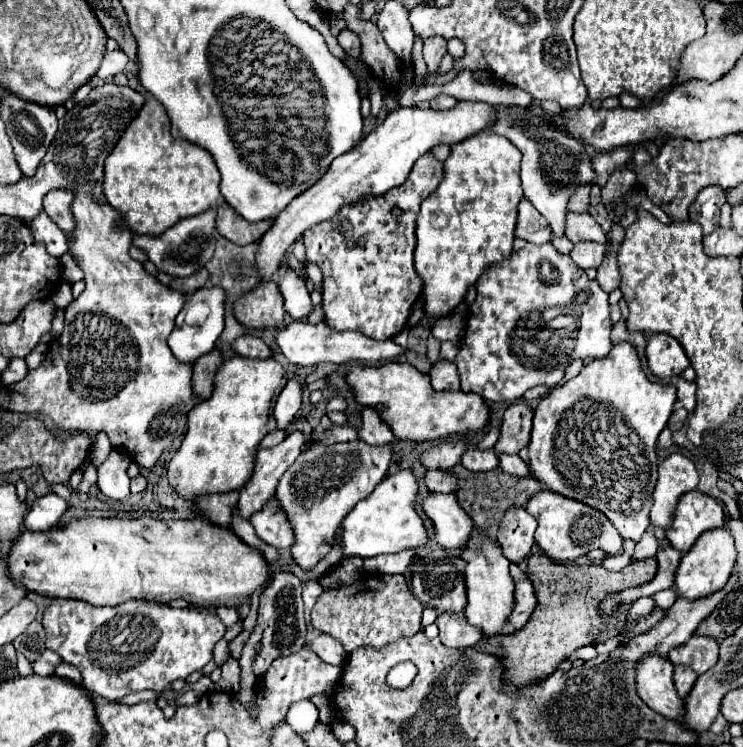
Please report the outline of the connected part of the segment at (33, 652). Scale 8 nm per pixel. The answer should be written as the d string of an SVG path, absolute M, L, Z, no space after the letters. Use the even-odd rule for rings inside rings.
M41 621L29 623L29 627L13 641L13 645L27 657L27 661L39 659L39 655L45 649L45 631L41 627Z

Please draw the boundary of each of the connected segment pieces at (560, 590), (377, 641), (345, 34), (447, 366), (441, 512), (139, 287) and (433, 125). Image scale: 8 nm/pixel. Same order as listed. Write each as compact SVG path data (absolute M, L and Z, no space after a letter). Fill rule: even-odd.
M541 551L531 553L527 575L537 593L537 609L527 621L527 625L509 635L501 635L491 641L479 641L473 645L477 651L491 653L499 657L505 669L505 683L513 687L527 687L541 683L543 677L553 675L559 665L577 649L591 645L603 627L603 619L599 615L599 603L605 595L613 591L621 591L627 587L635 587L653 579L657 571L655 557L633 561L621 571L607 571L599 563L591 565L575 565L575 563L555 563L549 561Z
M415 557L409 565L409 575L383 575L383 573L361 573L361 577L351 585L327 587L315 603L315 615L311 623L317 631L333 635L347 653L353 653L361 647L381 649L401 637L413 637L421 627L423 605L413 597L409 589L409 577L413 569L421 563L421 557Z
M343 29L337 39L339 39L339 45L341 45L351 57L359 57L359 55L361 55L361 41L359 41L357 33L353 33L353 31L349 31L349 29Z
M439 359L439 361L431 367L429 377L431 377L433 389L437 389L437 391L447 391L447 389L457 391L457 389L459 389L459 373L457 373L455 363L451 363L451 361Z
M431 493L423 501L423 509L435 525L435 539L439 545L447 549L465 549L475 525L469 513L457 505L457 497Z
M95 181L75 185L75 199L71 203L75 229L67 235L69 255L85 273L85 291L65 309L63 333L49 343L45 361L29 371L23 381L11 385L15 395L11 399L1 399L1 403L9 411L33 415L69 433L95 437L105 431L115 449L129 451L141 467L151 469L159 455L169 449L177 437L183 437L187 415L201 401L191 385L193 365L179 363L167 345L173 321L185 305L185 295L169 289L155 275L147 273L139 261L131 259L131 231L117 231L113 227L119 213L107 203L99 203L93 197L93 189Z
M461 101L449 111L423 111L417 107L399 107L397 111L391 111L385 121L361 141L361 145L333 159L333 165L329 165L325 177L321 177L321 181L313 185L313 189L307 189L303 195L299 195L297 201L293 201L293 205L289 205L289 209L285 209L285 213L281 213L281 217L273 221L273 227L261 237L257 247L257 271L261 273L261 281L273 277L273 273L281 267L287 249L297 239L301 239L301 235L309 227L335 217L335 213L339 213L345 205L355 205L371 197L379 197L389 189L395 189L405 181L409 169L423 153L439 143L455 145L471 137L473 133L479 133L481 129L491 125L493 111L495 109L487 103L477 101Z

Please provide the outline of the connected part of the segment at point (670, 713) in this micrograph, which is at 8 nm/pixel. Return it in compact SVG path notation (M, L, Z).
M645 653L635 665L635 683L639 697L657 713L667 719L681 721L683 699L677 697L673 685L673 663L669 657L657 657L657 653Z

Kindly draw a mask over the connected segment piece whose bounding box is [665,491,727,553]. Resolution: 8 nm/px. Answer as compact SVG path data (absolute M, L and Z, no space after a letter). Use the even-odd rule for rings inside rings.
M689 491L685 497L679 499L675 509L675 521L671 527L665 529L669 543L681 551L687 553L701 533L709 529L719 529L727 525L727 517L723 511L723 505L701 493L701 491Z

